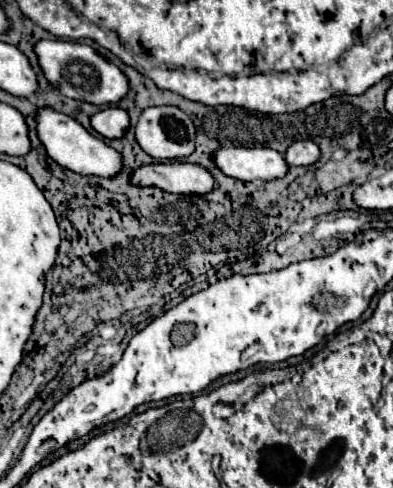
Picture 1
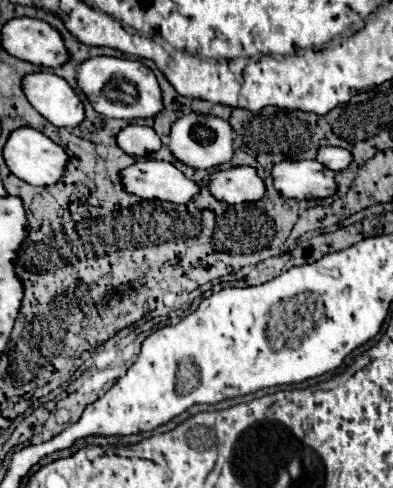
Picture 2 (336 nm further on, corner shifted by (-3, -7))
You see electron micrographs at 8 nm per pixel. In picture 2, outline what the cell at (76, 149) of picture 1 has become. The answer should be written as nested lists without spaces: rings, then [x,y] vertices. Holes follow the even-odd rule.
[[[137,160],[131,166],[121,168],[119,182],[125,192],[143,200],[183,204],[199,192],[199,186],[187,180],[173,164],[159,160]]]

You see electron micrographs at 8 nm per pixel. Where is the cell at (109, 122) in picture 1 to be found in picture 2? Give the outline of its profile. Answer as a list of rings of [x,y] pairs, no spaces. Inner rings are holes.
[[[129,124],[117,134],[117,144],[123,152],[135,158],[147,158],[149,154],[157,152],[163,144],[161,138],[155,134],[151,126]]]

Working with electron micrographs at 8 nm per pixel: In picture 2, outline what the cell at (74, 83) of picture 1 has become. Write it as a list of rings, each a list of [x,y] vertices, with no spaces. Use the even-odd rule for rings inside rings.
[[[95,56],[81,62],[77,68],[77,84],[85,92],[93,110],[107,118],[149,118],[155,116],[161,104],[161,90],[155,74],[137,60],[113,58],[113,56]]]

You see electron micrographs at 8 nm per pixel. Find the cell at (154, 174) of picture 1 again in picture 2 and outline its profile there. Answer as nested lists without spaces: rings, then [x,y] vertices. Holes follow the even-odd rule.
[[[249,166],[219,170],[211,174],[205,184],[211,196],[225,204],[255,202],[263,196],[263,180]]]

